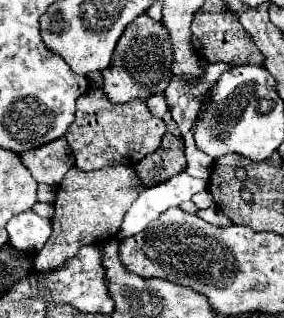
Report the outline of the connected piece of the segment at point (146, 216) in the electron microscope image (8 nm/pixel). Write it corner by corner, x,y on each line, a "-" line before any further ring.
179,173
171,181
165,181
163,185
143,189
137,201
127,211
117,237
127,239
133,233
139,233
163,211
167,211
169,207
179,207
181,203
189,201
195,193
207,189
207,185
209,185
207,179
193,179
187,173

